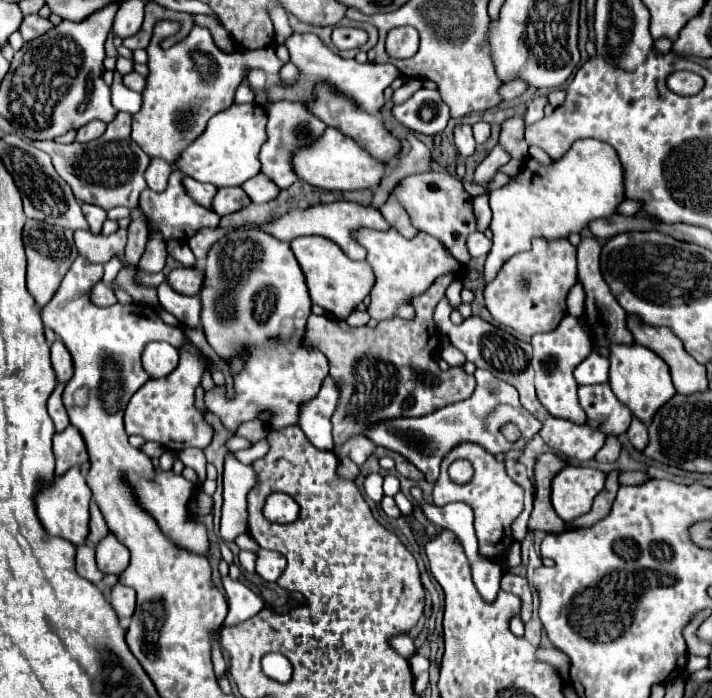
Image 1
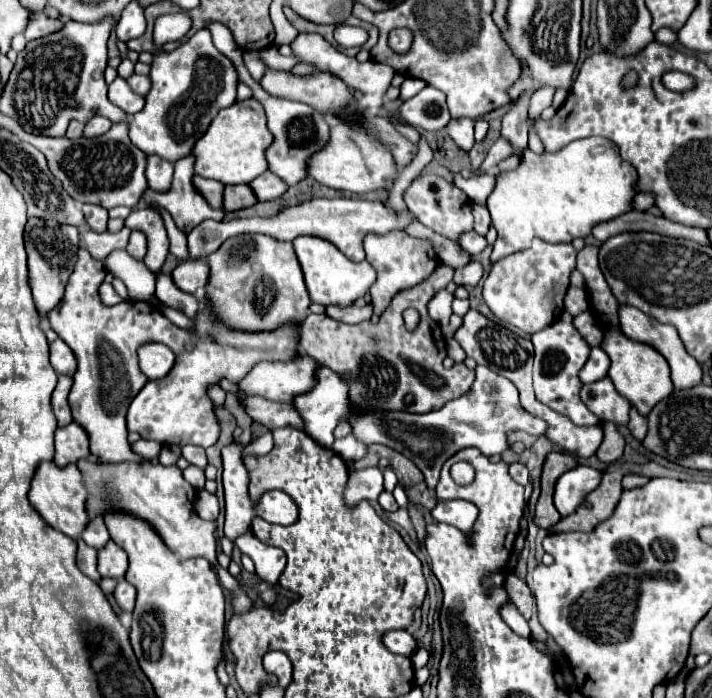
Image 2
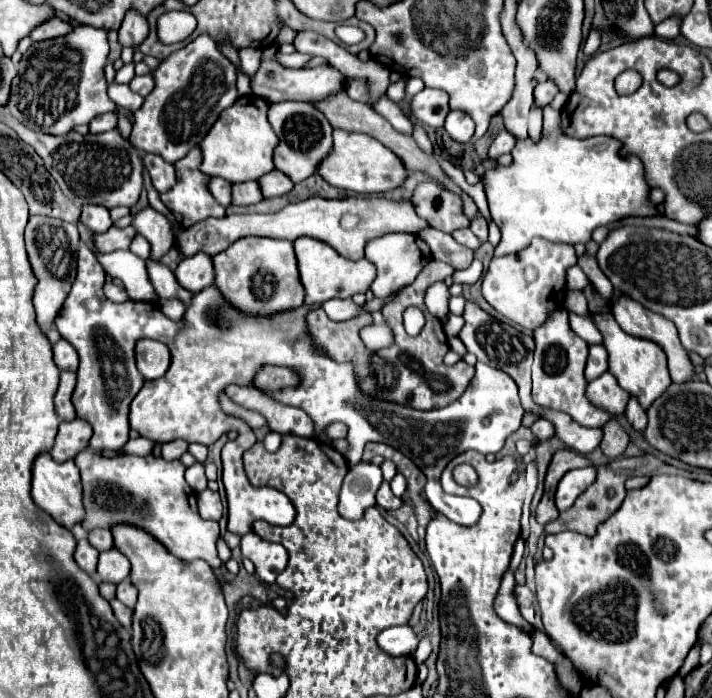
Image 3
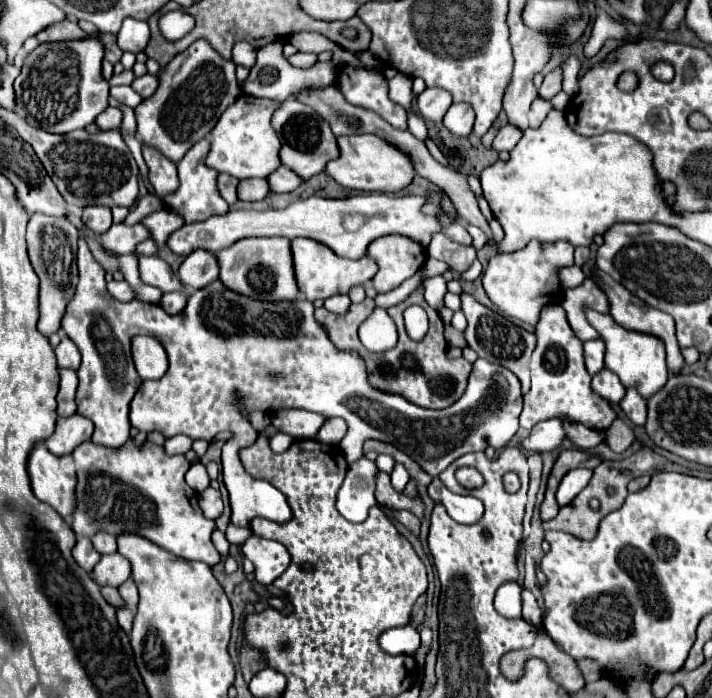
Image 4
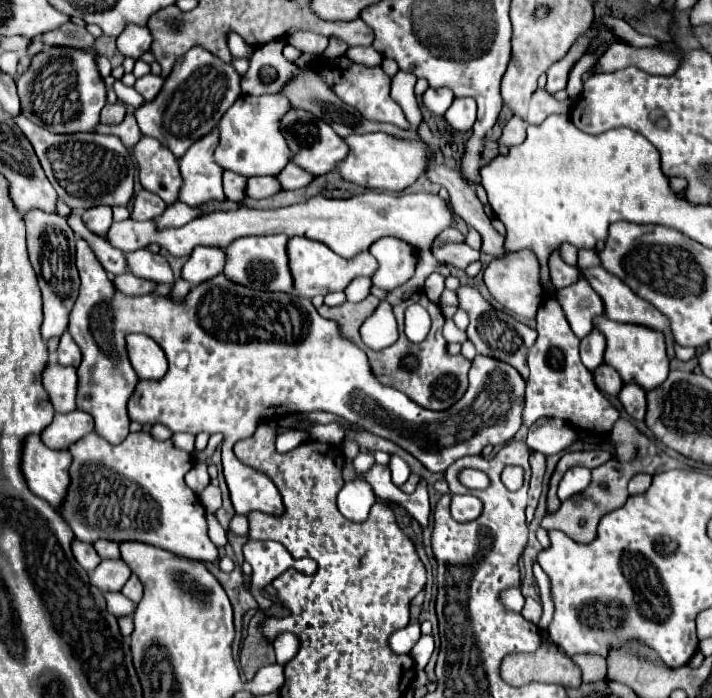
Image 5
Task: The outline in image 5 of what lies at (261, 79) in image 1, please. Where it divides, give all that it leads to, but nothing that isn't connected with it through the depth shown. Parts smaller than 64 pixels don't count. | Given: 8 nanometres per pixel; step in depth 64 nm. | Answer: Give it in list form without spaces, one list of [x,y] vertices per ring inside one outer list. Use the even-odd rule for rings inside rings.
[[[234,32],[228,34],[228,47],[234,58],[246,58],[246,60],[250,60],[250,56],[254,52],[254,48]]]

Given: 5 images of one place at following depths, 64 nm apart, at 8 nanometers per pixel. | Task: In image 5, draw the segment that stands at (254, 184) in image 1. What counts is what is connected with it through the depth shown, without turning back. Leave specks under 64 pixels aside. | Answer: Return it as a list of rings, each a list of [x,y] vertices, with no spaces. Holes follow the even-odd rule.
[[[292,162],[276,176],[276,180],[278,180],[280,186],[282,186],[282,190],[302,188],[302,186],[306,186],[312,178],[314,178],[312,174],[306,174],[304,170],[300,170],[300,168],[298,168],[296,164],[292,164]]]

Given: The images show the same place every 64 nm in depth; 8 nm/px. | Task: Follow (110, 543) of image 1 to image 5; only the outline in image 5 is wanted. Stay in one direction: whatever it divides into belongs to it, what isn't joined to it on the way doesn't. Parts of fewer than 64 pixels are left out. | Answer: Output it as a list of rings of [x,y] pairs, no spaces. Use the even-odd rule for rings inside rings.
[[[118,558],[118,560],[102,560],[96,570],[90,574],[90,582],[100,588],[100,592],[108,592],[108,590],[120,590],[124,586],[124,582],[130,578],[130,568],[128,564]]]

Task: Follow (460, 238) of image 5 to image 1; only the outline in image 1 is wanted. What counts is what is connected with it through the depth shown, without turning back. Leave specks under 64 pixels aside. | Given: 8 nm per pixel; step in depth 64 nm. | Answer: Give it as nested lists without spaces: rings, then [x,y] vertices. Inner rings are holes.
[[[476,232],[472,234],[472,238],[468,238],[468,252],[478,258],[478,256],[486,256],[490,252],[490,240],[482,234],[482,232]]]

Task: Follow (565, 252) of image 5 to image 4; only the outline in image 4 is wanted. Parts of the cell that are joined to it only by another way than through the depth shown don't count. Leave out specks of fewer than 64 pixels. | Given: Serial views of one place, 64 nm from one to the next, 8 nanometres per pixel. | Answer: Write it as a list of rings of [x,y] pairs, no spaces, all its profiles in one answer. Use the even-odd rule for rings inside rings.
[[[532,240],[526,248],[512,254],[496,254],[488,268],[482,274],[482,284],[496,308],[500,308],[506,316],[518,318],[530,326],[536,326],[540,320],[540,312],[548,304],[562,302],[562,286],[558,272],[564,266],[574,264],[574,246],[568,242],[542,244]]]

